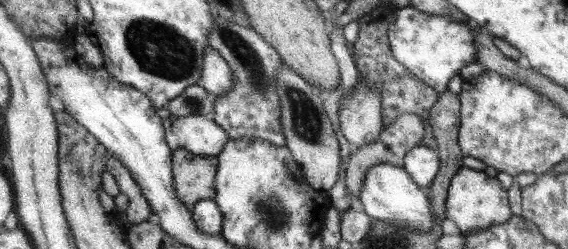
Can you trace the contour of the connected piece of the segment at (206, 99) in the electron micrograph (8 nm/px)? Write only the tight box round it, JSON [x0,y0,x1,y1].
[167,84,215,118]

